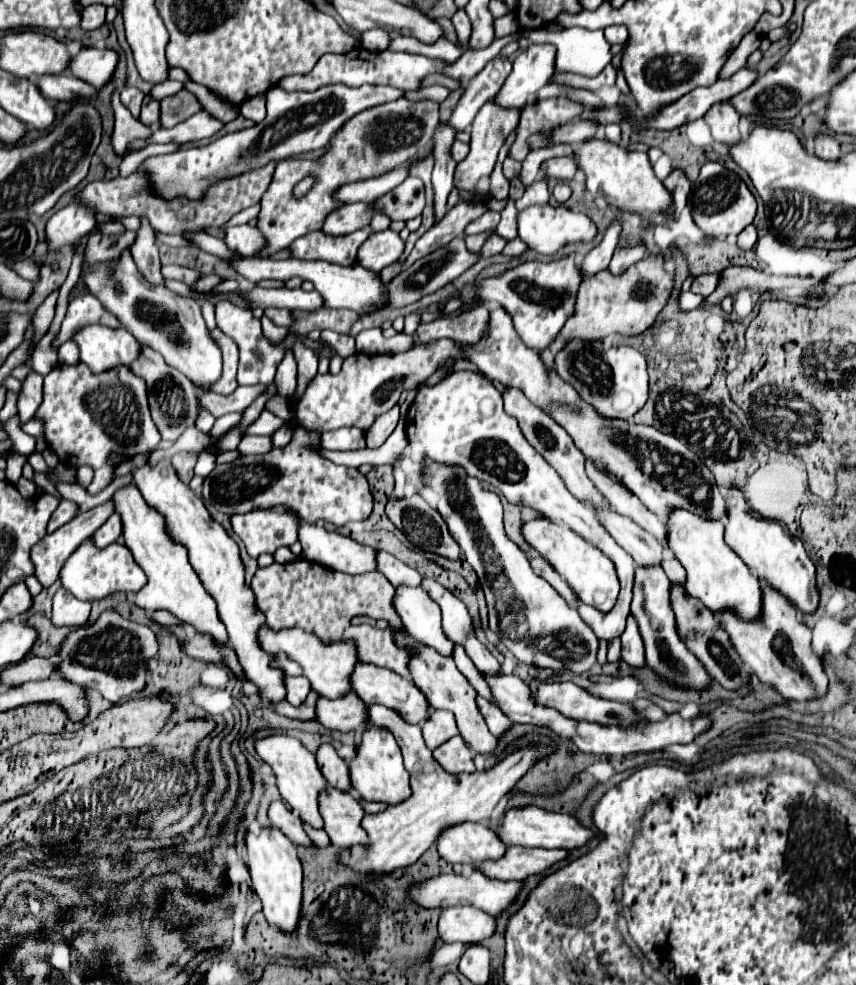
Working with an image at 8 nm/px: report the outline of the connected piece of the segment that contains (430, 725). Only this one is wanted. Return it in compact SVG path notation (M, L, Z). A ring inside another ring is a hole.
M447 710L431 712L429 720L423 724L423 738L431 750L435 750L437 746L441 746L441 742L447 742L457 734L459 734L457 722L453 714Z

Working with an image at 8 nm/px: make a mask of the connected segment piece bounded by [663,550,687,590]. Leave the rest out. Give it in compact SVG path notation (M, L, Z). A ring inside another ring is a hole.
M665 550L665 560L663 560L663 570L665 574L669 576L671 582L675 582L677 586L681 586L685 590L685 584L687 584L687 574L685 574L685 568L679 564L677 558L673 558L673 554L669 550Z

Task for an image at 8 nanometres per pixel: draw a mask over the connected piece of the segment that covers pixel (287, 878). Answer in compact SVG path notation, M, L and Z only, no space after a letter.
M267 828L259 836L249 832L245 838L245 848L247 848L249 872L255 884L255 892L263 902L263 914L267 922L283 934L297 932L297 922L301 920L303 870L295 846L289 842L285 834L281 834L281 830Z

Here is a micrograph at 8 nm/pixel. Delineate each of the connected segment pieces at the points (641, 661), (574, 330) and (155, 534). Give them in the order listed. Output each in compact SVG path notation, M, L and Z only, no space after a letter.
M633 616L627 620L627 628L621 636L621 646L623 646L623 660L631 668L645 668L645 650L643 650L643 640L637 630L637 622Z
M645 256L629 270L619 276L611 276L609 270L595 274L589 280L581 282L581 290L577 292L577 306L573 318L569 318L561 330L561 338L583 338L597 340L607 334L641 334L653 326L655 316L665 308L673 282L663 274L663 258L661 256Z
M133 484L119 490L113 496L113 500L115 500L115 510L121 514L121 520L123 520L125 546L129 546L135 560L147 574L147 586L135 592L135 606L145 608L147 612L169 610L193 630L211 634L217 642L227 642L225 626L217 616L217 604L211 598L211 594L203 588L199 576L195 574L187 558L185 546L181 546L179 542L173 542L173 538L169 536L163 514L157 514L157 510L151 510L151 506L145 502L145 498L141 498L141 492Z

